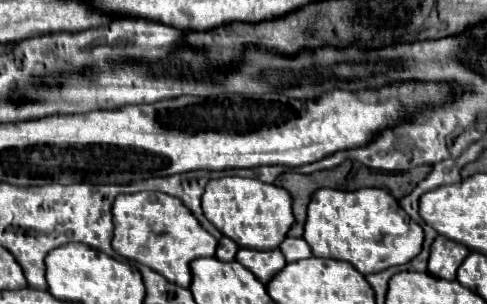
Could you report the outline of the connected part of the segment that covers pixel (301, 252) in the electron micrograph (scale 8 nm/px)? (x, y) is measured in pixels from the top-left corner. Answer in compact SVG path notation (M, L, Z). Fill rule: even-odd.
M284 238L284 242L280 244L280 252L286 256L286 262L298 262L304 258L310 258L310 246L304 238Z

